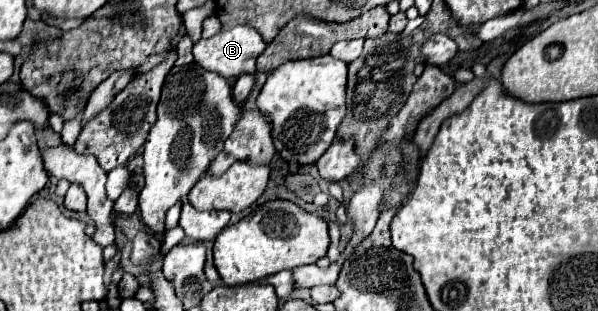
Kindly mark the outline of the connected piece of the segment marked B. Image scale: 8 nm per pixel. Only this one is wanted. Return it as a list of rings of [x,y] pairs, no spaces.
[[[234,26],[230,30],[220,30],[212,38],[200,38],[194,48],[194,60],[210,72],[216,72],[224,78],[238,78],[240,74],[254,74],[256,72],[256,58],[264,52],[266,42],[260,38],[260,34],[250,26]]]

